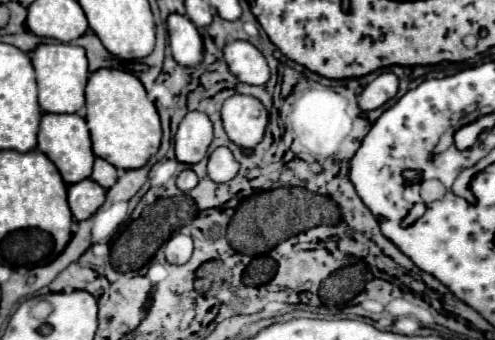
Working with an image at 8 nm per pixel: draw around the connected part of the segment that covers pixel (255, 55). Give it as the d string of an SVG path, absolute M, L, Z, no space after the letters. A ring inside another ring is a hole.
M234 40L226 44L224 58L230 72L244 84L266 84L270 78L270 68L266 58L246 40Z

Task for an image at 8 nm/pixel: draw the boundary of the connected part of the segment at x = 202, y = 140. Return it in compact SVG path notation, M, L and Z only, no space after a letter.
M188 112L174 136L176 158L188 166L200 162L212 142L212 122L204 112Z

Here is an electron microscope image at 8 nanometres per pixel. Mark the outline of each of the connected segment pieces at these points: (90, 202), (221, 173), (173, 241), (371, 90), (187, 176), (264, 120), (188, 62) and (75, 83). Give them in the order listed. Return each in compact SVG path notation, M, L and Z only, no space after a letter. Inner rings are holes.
M86 178L78 184L68 186L68 204L74 214L74 218L88 220L102 204L104 204L104 194L106 190L96 184L92 178Z
M226 146L216 148L208 158L208 178L214 182L230 182L238 174L238 164Z
M178 232L166 242L166 260L170 264L184 264L190 260L192 250L192 238Z
M382 72L362 90L358 98L358 106L364 112L376 110L382 104L386 104L390 98L394 98L396 92L398 92L398 76L392 72Z
M186 168L186 170L182 170L180 176L176 178L176 184L178 184L178 188L180 188L182 192L188 192L188 190L192 190L192 188L198 184L198 176L196 176L194 170Z
M234 94L222 106L222 122L234 144L254 148L262 140L268 126L268 112L258 98Z
M172 14L168 18L168 34L170 34L170 50L174 60L180 66L194 68L202 62L204 44L196 26L188 16Z
M42 44L30 52L30 58L38 78L38 102L42 112L80 114L84 108L84 88L90 74L84 48L72 44Z

